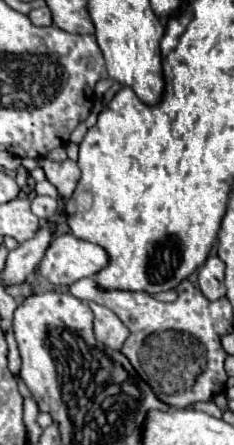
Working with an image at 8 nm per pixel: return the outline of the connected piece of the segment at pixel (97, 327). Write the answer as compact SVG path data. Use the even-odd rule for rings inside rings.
M90 301L88 305L90 305L92 313L94 313L94 333L96 333L96 339L100 343L108 345L108 347L122 349L122 343L126 341L126 337L130 333L126 329L126 325L108 307L98 305L94 301Z

